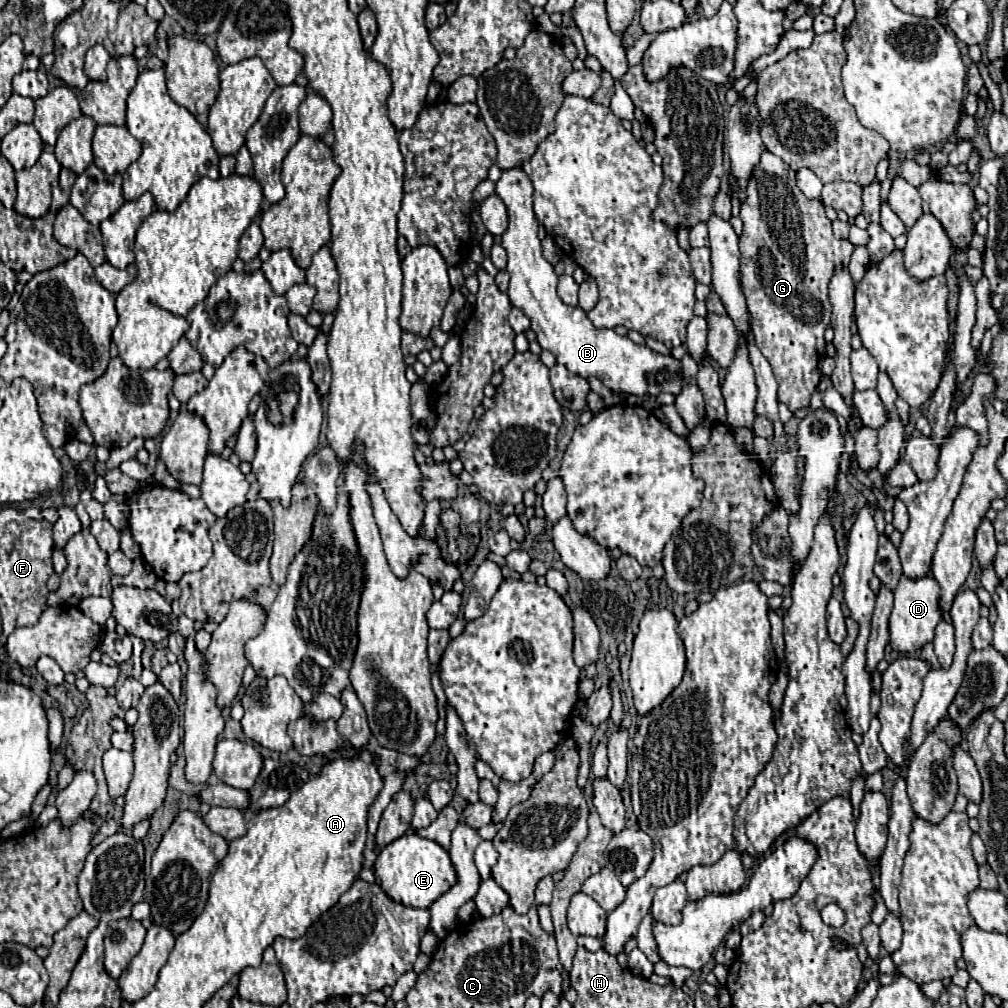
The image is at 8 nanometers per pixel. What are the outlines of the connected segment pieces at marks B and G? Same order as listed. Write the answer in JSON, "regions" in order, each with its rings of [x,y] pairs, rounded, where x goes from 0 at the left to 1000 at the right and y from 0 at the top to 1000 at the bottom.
{"regions":[[[[519,167],[501,169],[491,190],[505,210],[505,226],[497,240],[503,248],[503,270],[507,272],[503,292],[507,302],[527,315],[527,327],[533,331],[537,345],[549,349],[553,359],[563,363],[568,371],[578,375],[592,373],[608,389],[616,387],[630,393],[636,393],[638,389],[644,393],[652,393],[654,389],[672,391],[680,379],[674,369],[674,357],[650,351],[642,343],[632,343],[622,333],[610,331],[610,327],[590,327],[576,306],[561,304],[555,298],[553,272],[537,252],[537,240],[533,236],[535,220],[529,210],[529,185],[523,173],[519,173]]],[[[759,149],[755,161],[749,165],[741,181],[741,196],[735,202],[737,232],[733,234],[735,246],[735,282],[741,296],[741,304],[747,313],[747,333],[749,341],[767,365],[769,377],[773,381],[771,397],[781,401],[785,409],[799,405],[805,391],[814,377],[814,359],[818,355],[816,329],[822,323],[824,300],[822,300],[822,280],[828,266],[840,266],[846,242],[836,236],[828,236],[824,230],[824,218],[818,214],[814,198],[803,198],[789,185],[789,171],[775,157]]]]}

